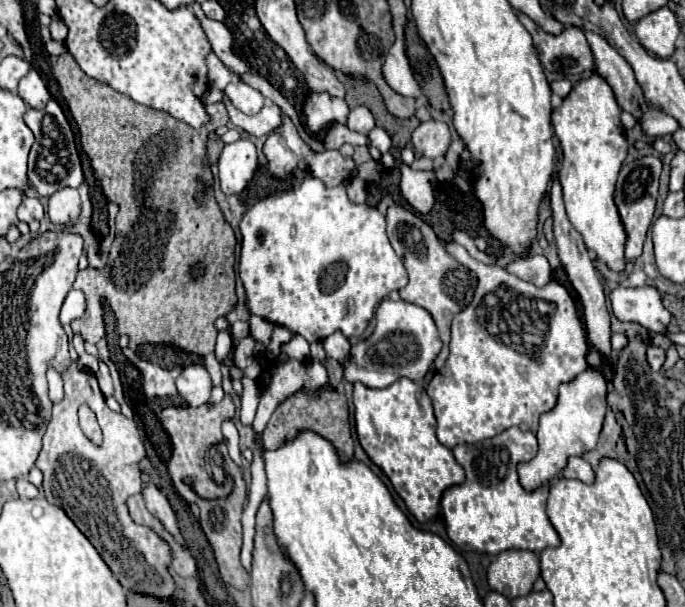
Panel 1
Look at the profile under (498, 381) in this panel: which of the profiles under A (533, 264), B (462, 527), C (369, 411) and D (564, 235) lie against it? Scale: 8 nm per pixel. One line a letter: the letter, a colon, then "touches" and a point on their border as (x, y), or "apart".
A: touches (526, 280)
B: touches (495, 435)
C: touches (436, 420)
D: touches (586, 333)

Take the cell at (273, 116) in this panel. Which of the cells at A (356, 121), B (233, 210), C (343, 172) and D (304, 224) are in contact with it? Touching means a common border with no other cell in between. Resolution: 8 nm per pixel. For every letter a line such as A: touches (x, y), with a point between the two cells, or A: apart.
A: apart
B: apart
C: touches (280, 121)
D: apart

